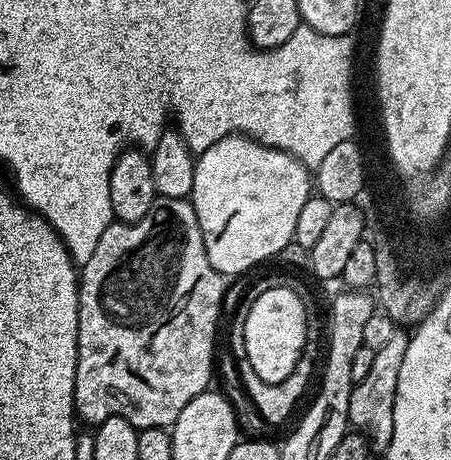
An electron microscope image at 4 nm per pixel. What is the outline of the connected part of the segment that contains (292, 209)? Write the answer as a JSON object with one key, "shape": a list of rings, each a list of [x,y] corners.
{"shape":[[[245,135],[220,139],[197,154],[190,197],[204,235],[208,263],[216,272],[246,273],[294,240],[296,219],[312,195],[312,173],[291,153],[260,145]]]}

